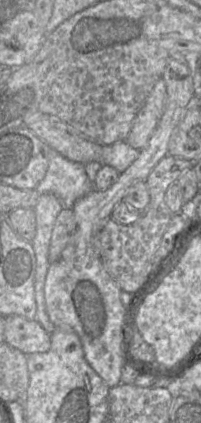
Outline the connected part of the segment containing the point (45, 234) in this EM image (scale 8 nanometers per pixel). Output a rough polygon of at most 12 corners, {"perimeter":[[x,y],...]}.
{"perimeter":[[39,195],[33,209],[36,235],[34,289],[37,320],[49,334],[56,327],[46,312],[44,283],[57,216],[64,205],[55,195]]}

